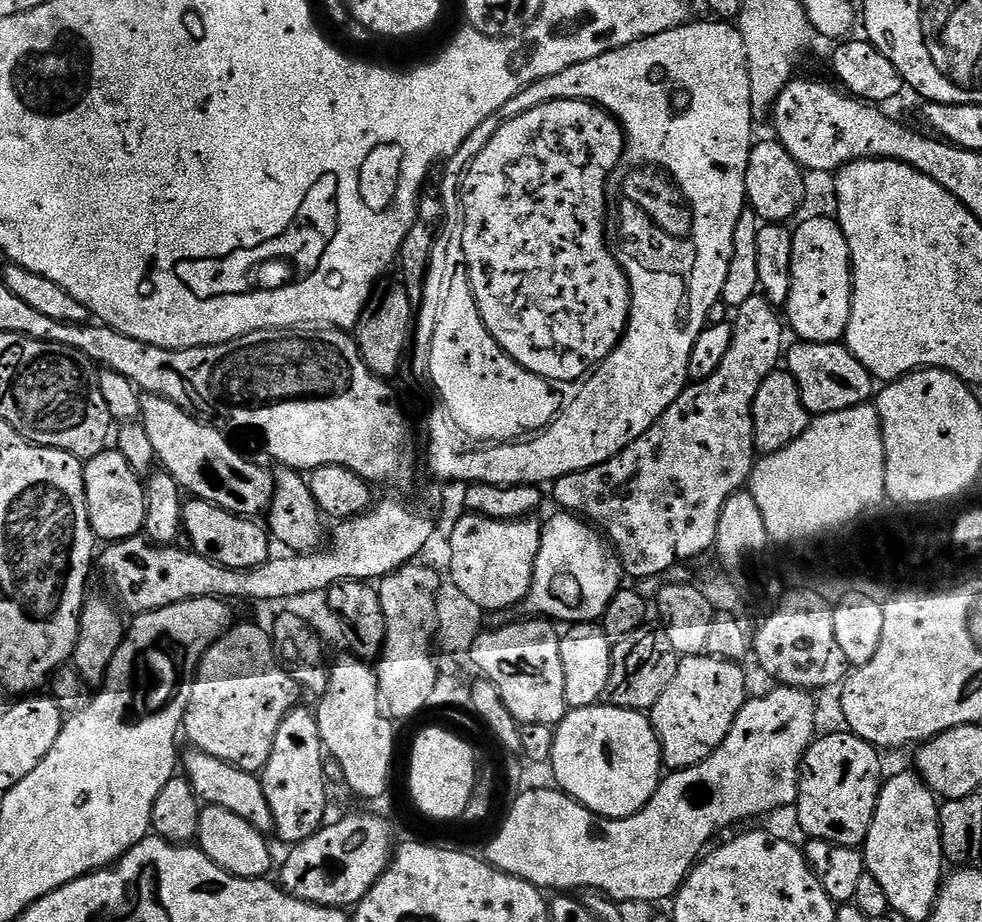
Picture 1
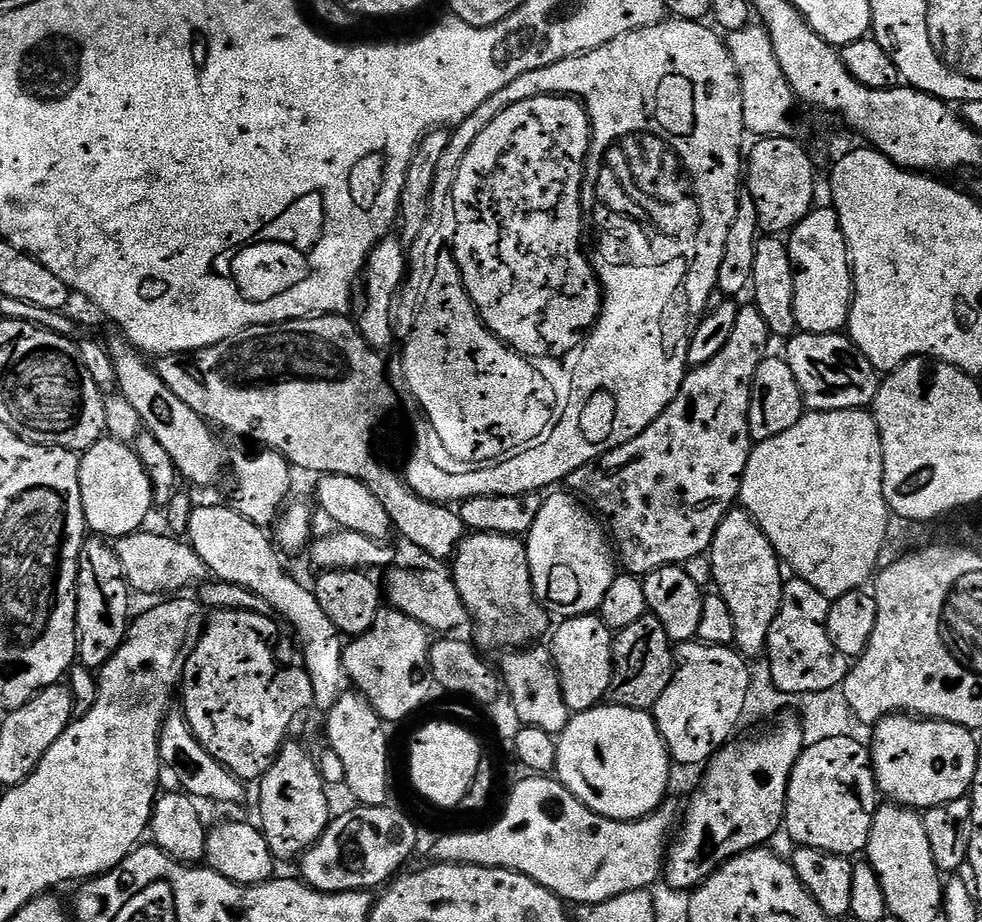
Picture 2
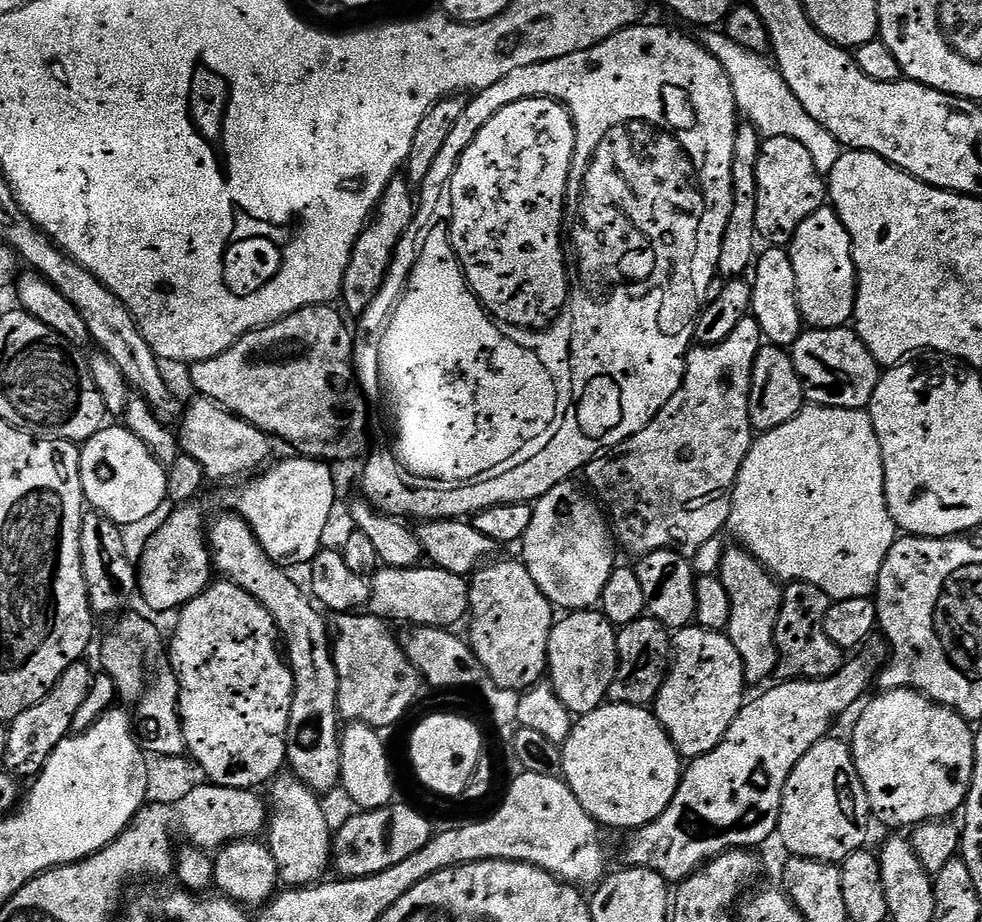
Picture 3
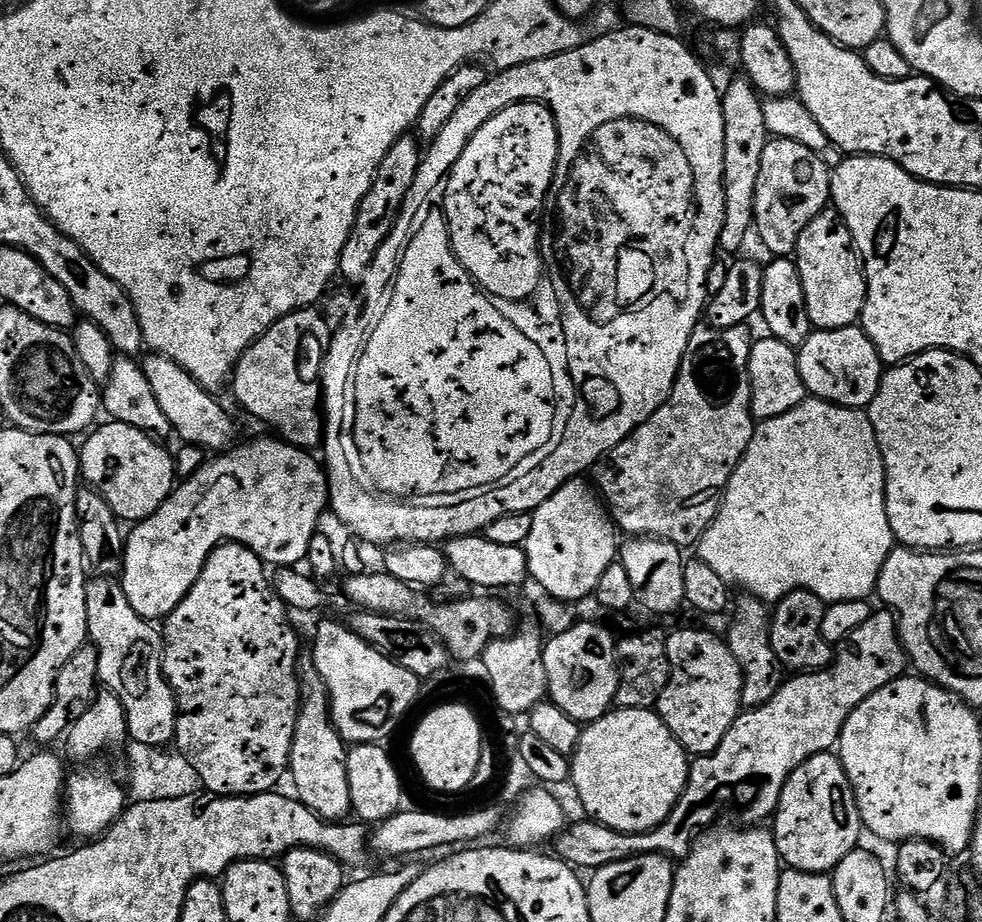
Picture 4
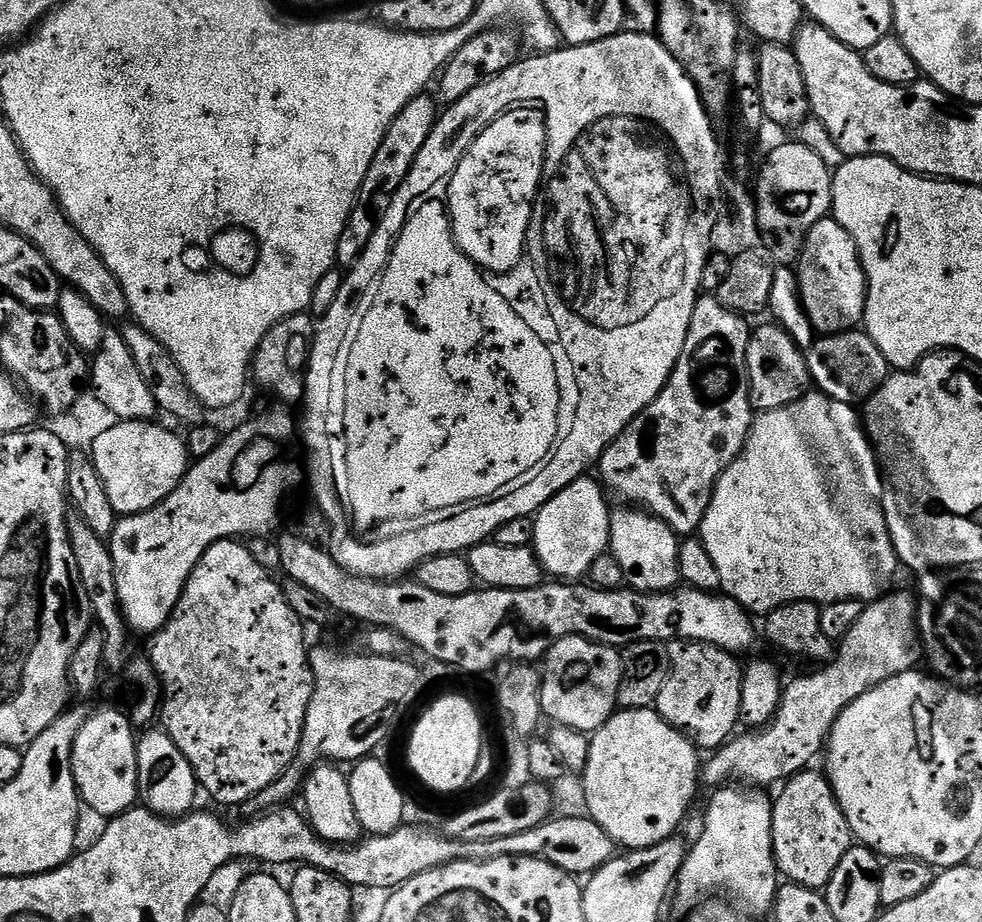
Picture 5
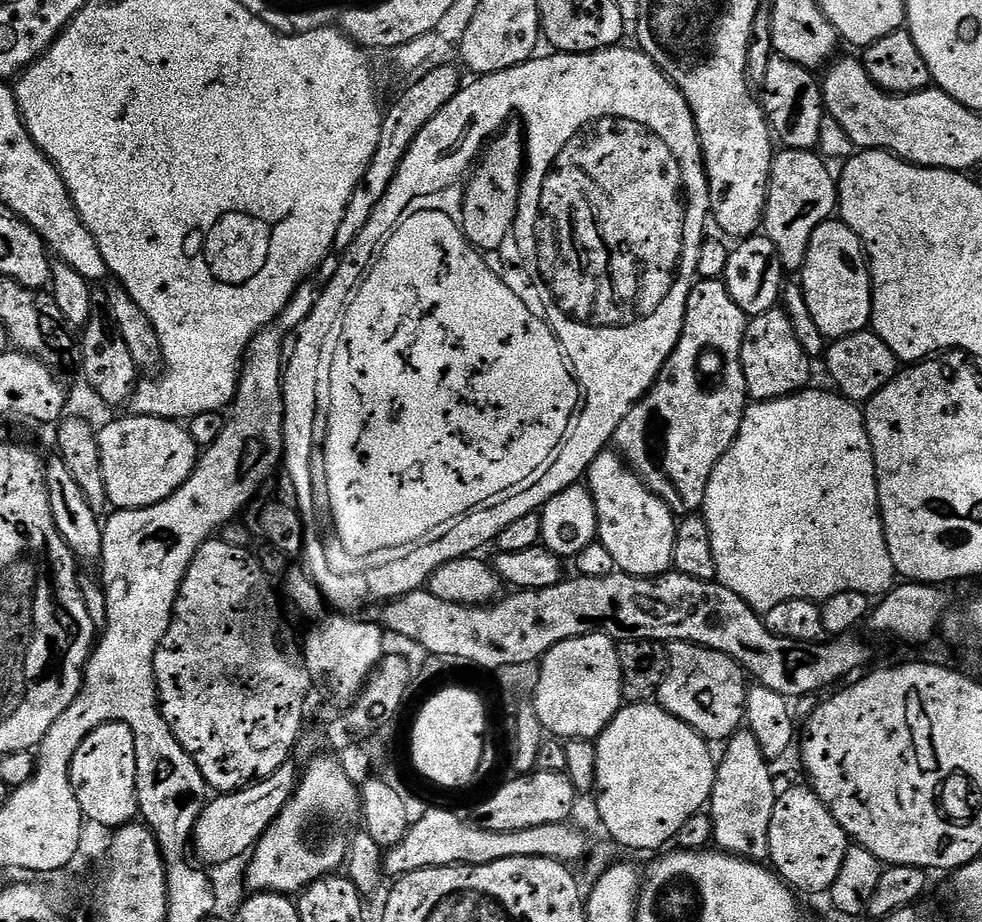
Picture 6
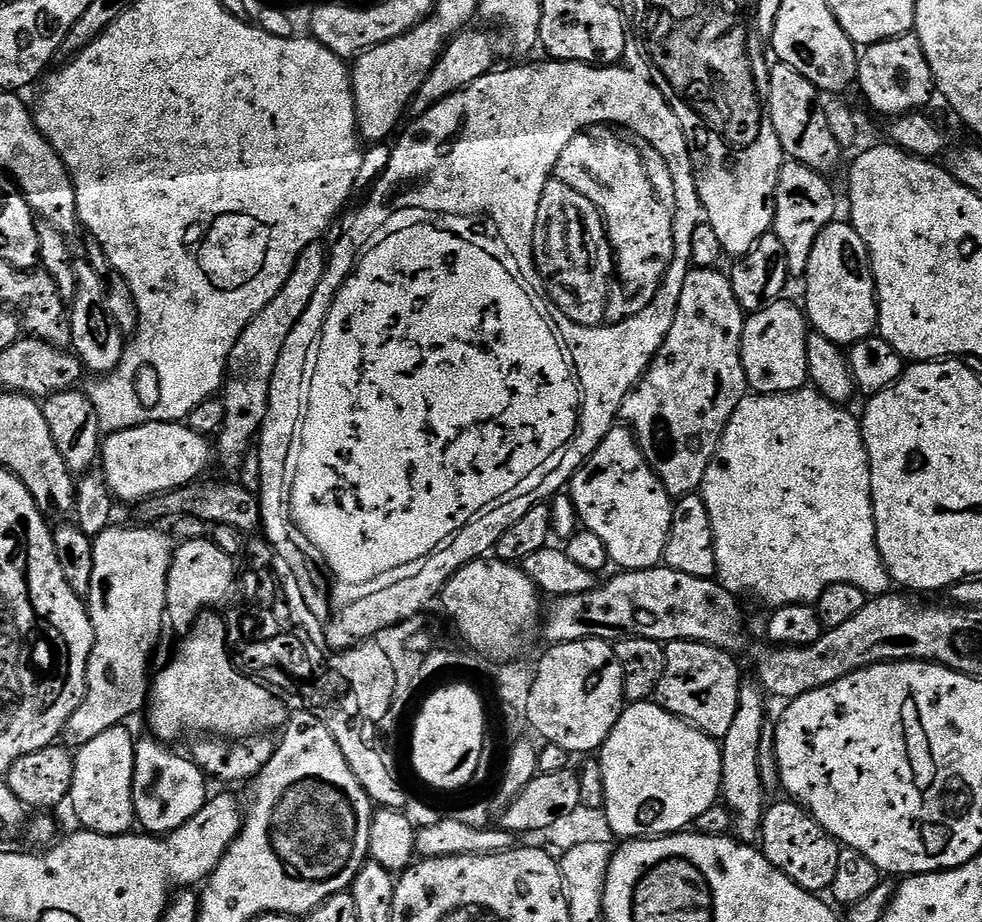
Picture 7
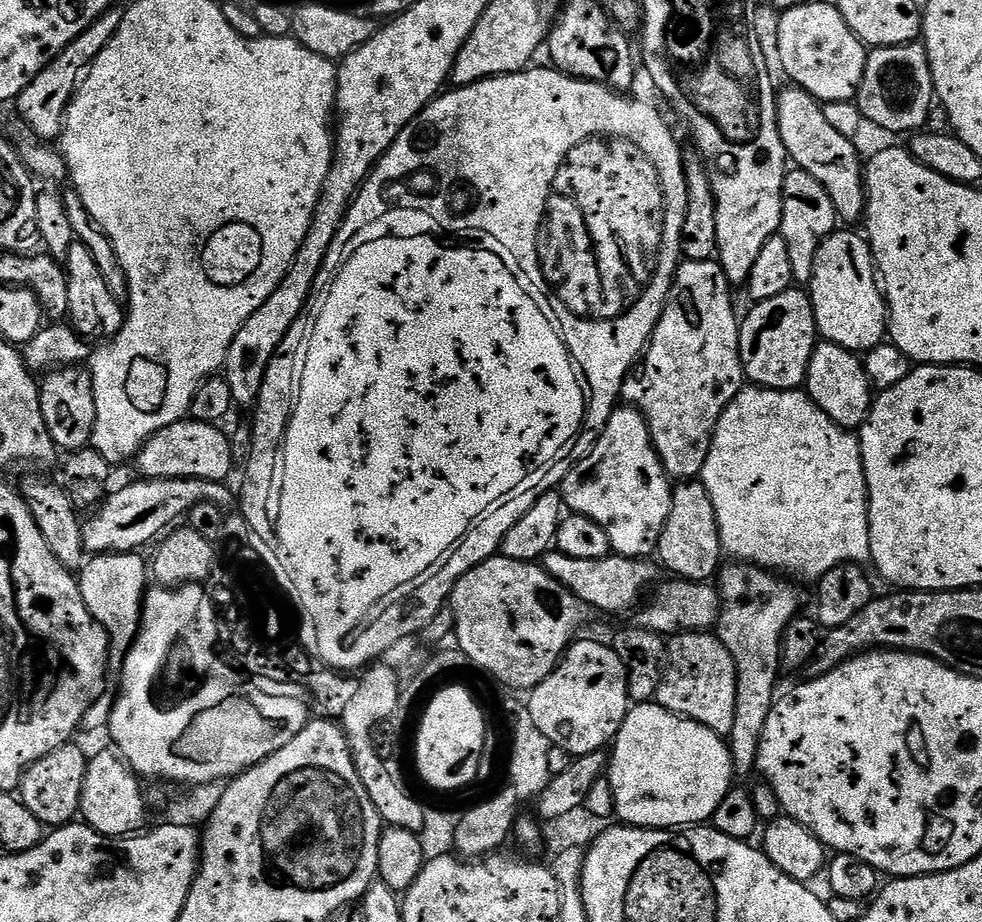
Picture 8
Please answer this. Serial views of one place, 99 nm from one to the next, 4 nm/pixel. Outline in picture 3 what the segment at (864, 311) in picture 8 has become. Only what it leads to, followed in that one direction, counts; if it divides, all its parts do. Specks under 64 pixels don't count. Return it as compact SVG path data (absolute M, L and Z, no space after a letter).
M835 208L814 210L794 234L788 248L794 266L796 293L805 325L812 328L843 328L853 319L856 310L858 273L852 257L852 239Z

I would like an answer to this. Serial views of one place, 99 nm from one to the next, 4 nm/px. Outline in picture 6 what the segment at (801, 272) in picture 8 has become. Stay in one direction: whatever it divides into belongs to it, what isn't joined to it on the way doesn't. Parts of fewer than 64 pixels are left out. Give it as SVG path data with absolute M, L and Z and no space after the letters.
M780 150L773 155L768 175L768 197L764 203L763 235L774 242L785 273L796 274L806 262L810 234L822 221L833 219L838 208L838 180L815 151Z

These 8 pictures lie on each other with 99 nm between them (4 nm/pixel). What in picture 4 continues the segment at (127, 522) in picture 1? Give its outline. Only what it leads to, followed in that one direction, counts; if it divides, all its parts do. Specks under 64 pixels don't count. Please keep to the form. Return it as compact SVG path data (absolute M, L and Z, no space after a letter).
M101 423L87 437L89 440L84 448L82 444L79 449L80 474L85 485L95 488L102 498L106 498L106 502L110 502L110 510L114 510L121 521L139 522L157 512L176 487L176 461L173 453L160 445L163 443L159 439L134 426L107 423Z

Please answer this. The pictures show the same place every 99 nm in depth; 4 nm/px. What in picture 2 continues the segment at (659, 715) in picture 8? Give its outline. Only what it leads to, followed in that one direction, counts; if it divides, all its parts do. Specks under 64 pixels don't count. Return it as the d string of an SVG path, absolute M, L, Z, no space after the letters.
M608 702L585 712L577 712L558 736L555 775L560 783L565 784L587 808L611 820L641 820L655 812L665 803L667 796L664 795L668 792L672 768L673 761L655 719L638 708L624 708L621 704Z

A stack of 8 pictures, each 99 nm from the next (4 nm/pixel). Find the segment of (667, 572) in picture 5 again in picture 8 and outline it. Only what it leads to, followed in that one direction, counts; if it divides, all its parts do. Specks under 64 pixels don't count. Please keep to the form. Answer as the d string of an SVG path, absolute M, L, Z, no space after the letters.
M631 406L617 407L615 412L608 414L608 421L601 428L600 439L596 441L592 451L565 474L564 483L558 488L569 513L598 522L598 526L606 530L606 538L610 538L612 552L635 560L651 557L655 553L666 526L666 518L670 518L672 490L673 485L664 470L664 463L652 445L648 422L640 411Z

